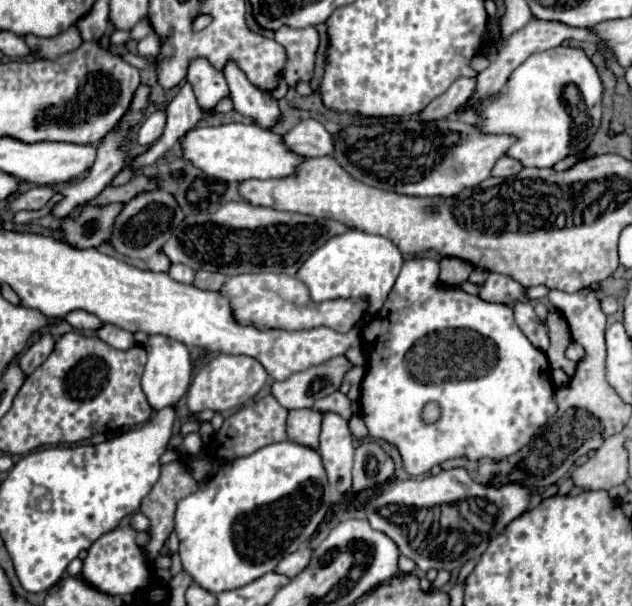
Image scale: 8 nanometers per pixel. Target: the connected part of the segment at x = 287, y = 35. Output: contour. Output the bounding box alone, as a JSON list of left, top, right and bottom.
[276,26,320,88]

